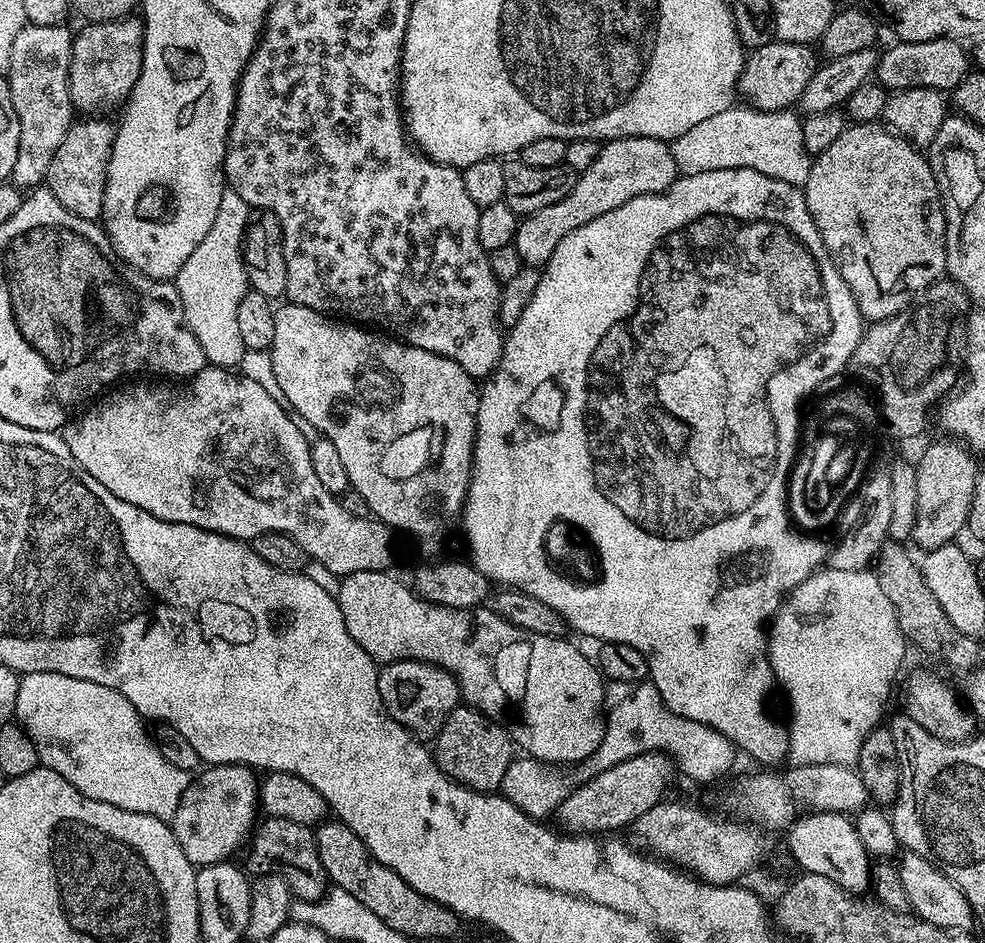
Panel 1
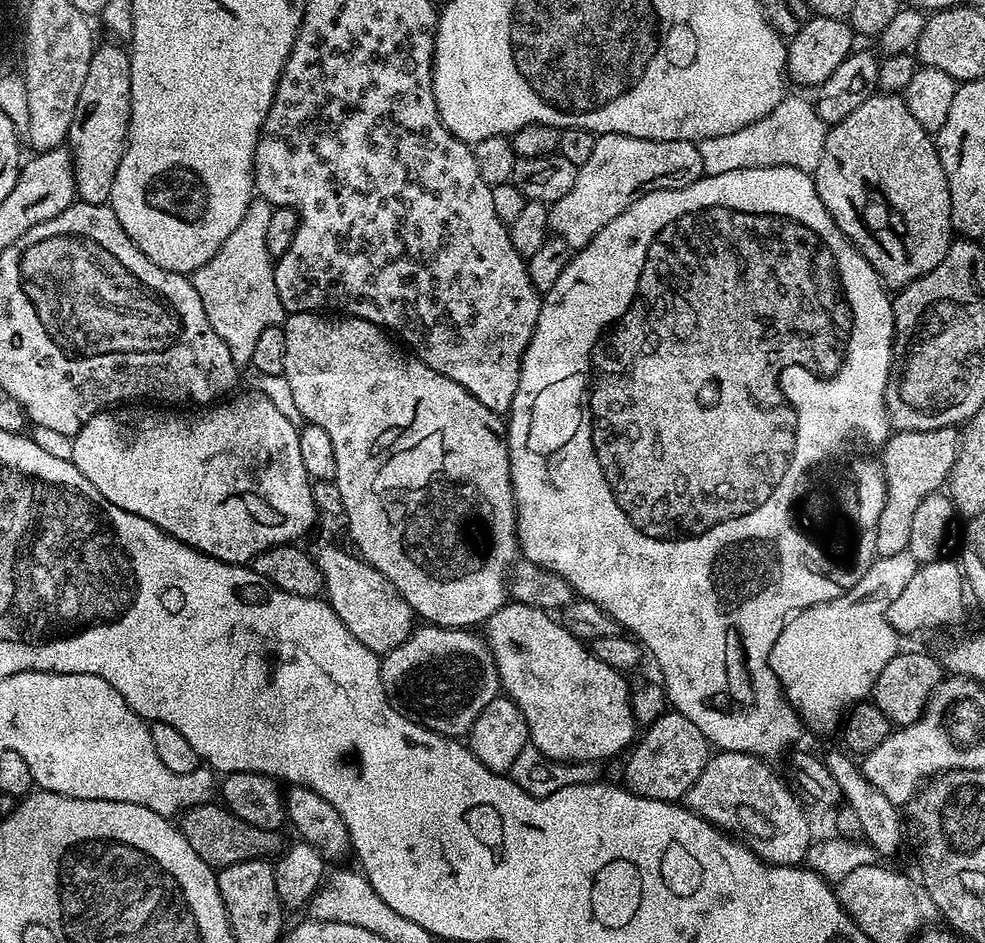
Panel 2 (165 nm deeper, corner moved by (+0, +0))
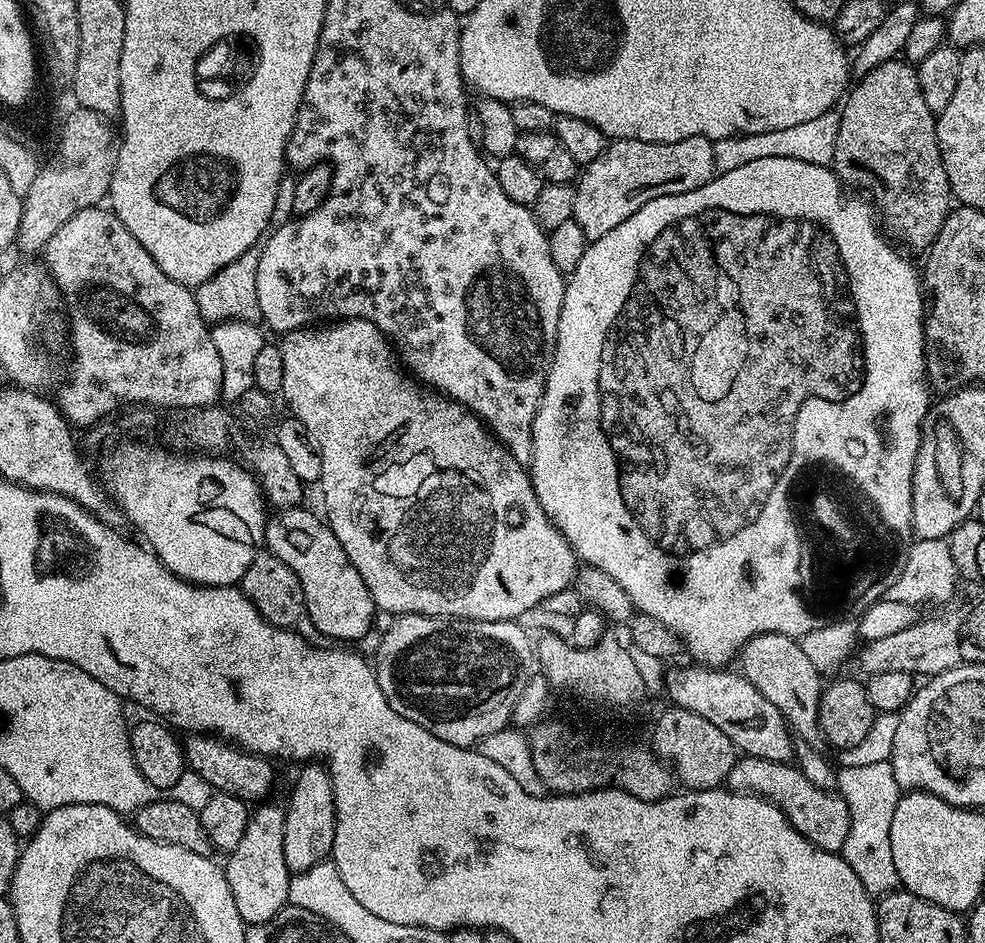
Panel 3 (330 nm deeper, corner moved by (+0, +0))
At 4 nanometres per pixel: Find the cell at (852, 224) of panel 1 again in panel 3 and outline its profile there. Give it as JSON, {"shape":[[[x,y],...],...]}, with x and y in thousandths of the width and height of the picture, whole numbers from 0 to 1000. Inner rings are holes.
{"shape":[[[917,62],[895,66],[864,90],[863,97],[856,103],[852,120],[851,151],[845,174],[854,196],[882,204],[877,206],[887,213],[896,245],[907,256],[915,255],[919,264],[945,263],[956,244],[956,235],[960,235],[968,220],[969,209],[960,189],[960,176],[956,176],[952,159],[950,123],[936,104],[936,91],[932,87],[930,72]]]}

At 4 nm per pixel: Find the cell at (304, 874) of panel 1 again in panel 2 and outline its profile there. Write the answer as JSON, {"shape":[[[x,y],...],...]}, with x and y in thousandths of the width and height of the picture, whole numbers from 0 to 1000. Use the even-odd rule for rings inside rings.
{"shape":[[[223,850],[202,853],[191,858],[182,866],[181,877],[189,893],[197,897],[197,906],[201,906],[201,910],[205,910],[205,914],[212,916],[216,923],[232,920],[251,912],[272,912],[286,899],[283,881],[271,882],[262,876],[254,876],[254,872],[246,872],[246,867],[231,860]]]}

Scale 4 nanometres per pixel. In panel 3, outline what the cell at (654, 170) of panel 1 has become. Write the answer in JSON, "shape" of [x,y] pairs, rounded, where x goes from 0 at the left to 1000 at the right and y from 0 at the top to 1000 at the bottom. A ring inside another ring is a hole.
{"shape":[[[716,144],[692,146],[692,151],[675,153],[621,148],[617,160],[588,183],[581,232],[591,240],[591,248],[595,248],[600,257],[611,252],[611,248],[619,248],[627,235],[643,232],[650,221],[656,218],[656,214],[680,206],[709,201],[709,197],[726,186],[723,150]]]}

